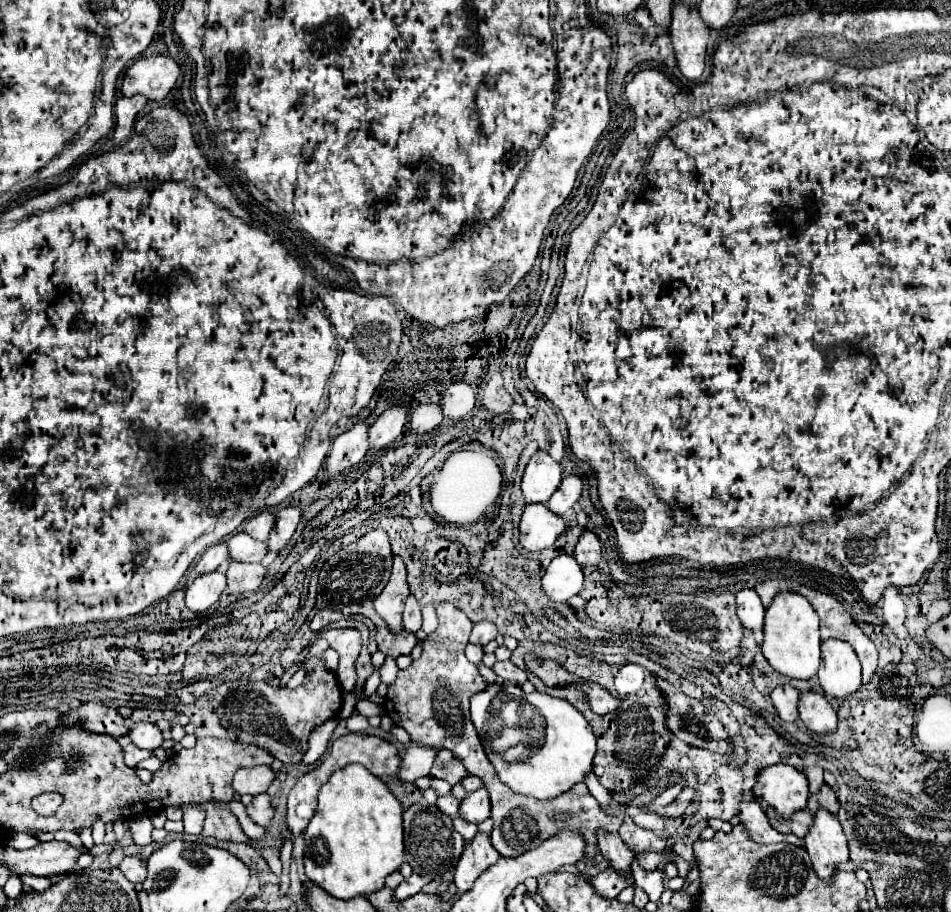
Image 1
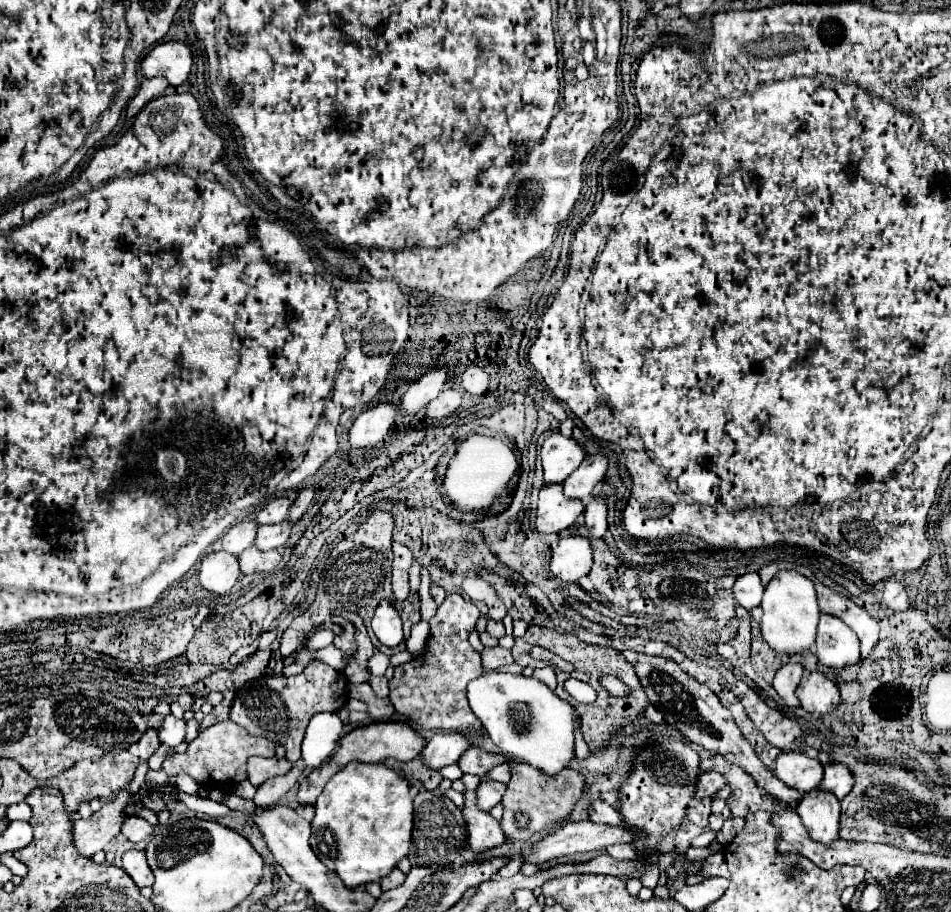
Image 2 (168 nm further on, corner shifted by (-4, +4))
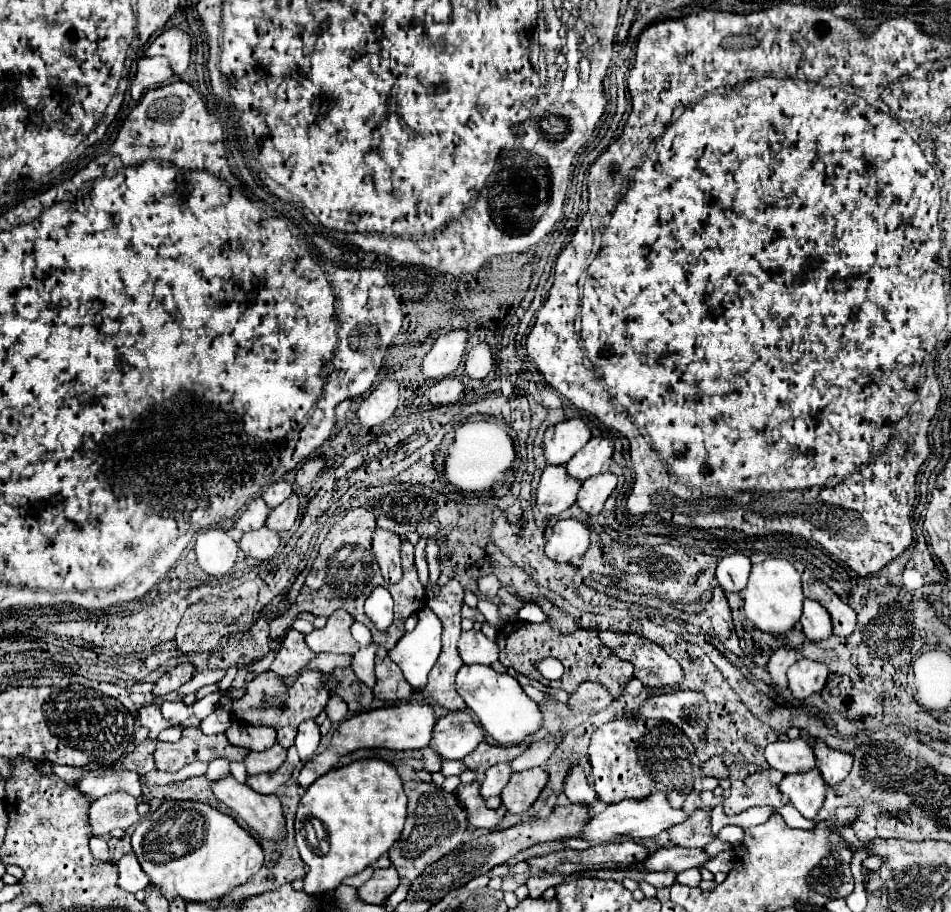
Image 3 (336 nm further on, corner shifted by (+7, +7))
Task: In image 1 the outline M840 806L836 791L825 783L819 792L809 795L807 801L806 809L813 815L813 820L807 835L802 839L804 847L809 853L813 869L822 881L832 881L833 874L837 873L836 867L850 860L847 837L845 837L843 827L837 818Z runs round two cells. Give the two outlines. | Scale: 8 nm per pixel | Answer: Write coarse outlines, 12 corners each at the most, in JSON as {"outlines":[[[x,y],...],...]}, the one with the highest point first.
{"outlines":[[[824,783],[809,795],[806,809],[815,815],[826,809],[837,815],[840,806],[836,791]],[[819,809],[803,839],[813,869],[832,881],[850,860],[837,815]]]}

